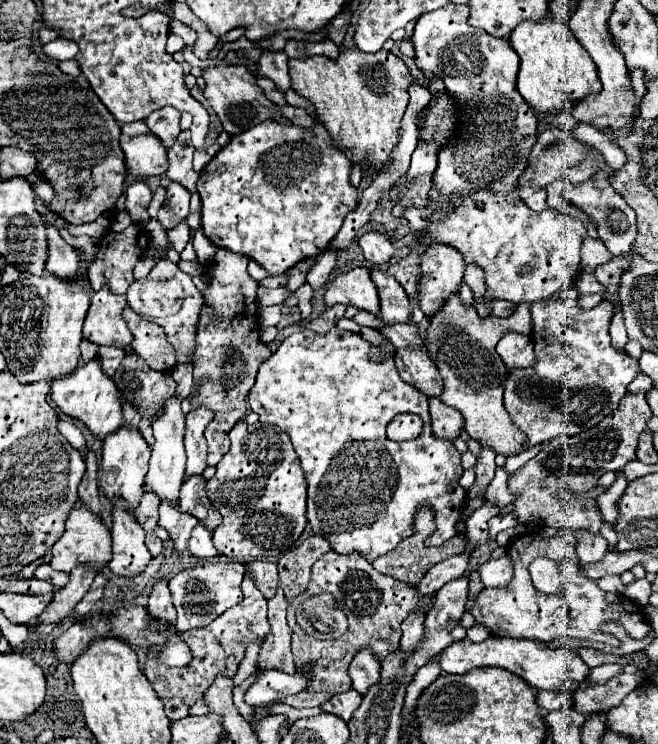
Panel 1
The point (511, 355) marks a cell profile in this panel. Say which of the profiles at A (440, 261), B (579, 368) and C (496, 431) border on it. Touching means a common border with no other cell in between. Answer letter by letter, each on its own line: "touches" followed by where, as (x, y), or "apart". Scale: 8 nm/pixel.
A: apart
B: touches (535, 357)
C: touches (498, 342)

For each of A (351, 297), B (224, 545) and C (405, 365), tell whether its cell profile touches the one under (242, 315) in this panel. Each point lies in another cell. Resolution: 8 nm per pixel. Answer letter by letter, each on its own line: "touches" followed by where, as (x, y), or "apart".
A: apart
B: touches (229, 440)
C: apart

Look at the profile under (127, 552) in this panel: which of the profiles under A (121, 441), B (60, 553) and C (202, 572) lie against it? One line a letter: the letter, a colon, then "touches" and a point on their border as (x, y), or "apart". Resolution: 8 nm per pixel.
A: touches (125, 505)
B: touches (111, 546)
C: apart

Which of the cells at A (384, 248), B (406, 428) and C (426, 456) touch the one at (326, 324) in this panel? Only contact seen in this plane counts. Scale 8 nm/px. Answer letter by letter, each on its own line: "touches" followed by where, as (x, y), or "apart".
A: apart
B: apart
C: touches (319, 333)

